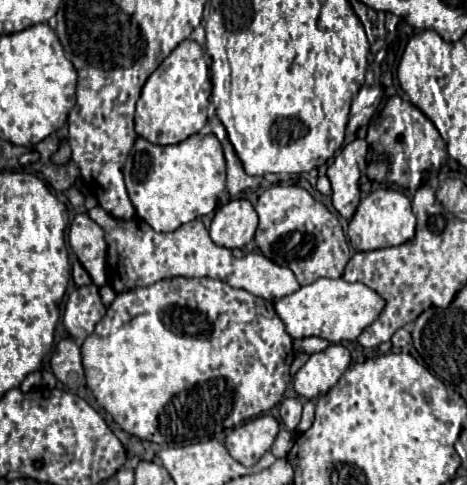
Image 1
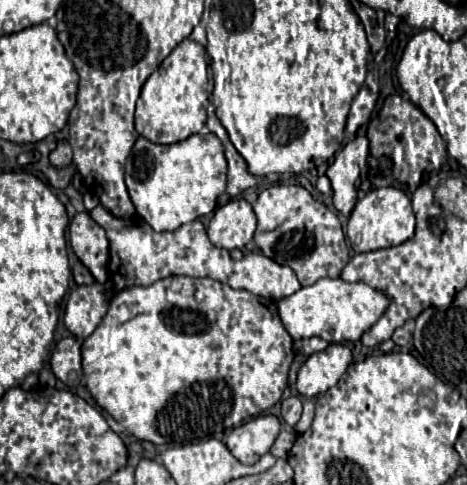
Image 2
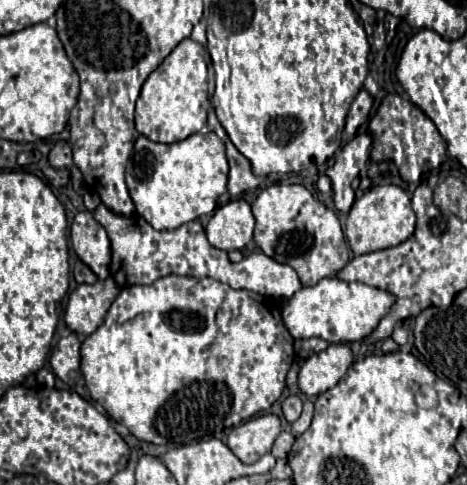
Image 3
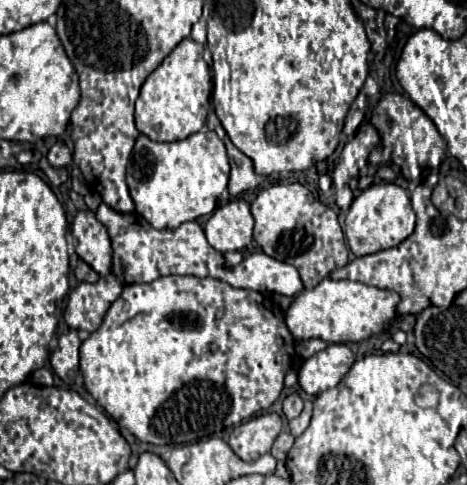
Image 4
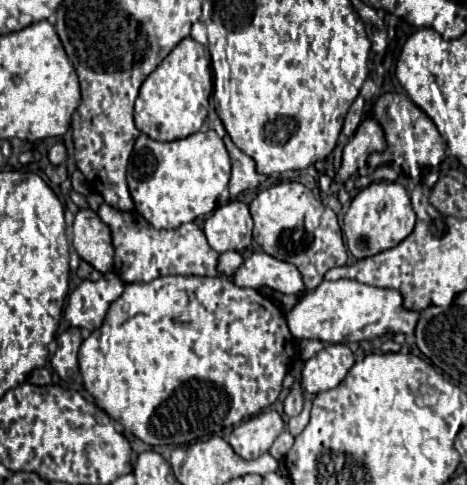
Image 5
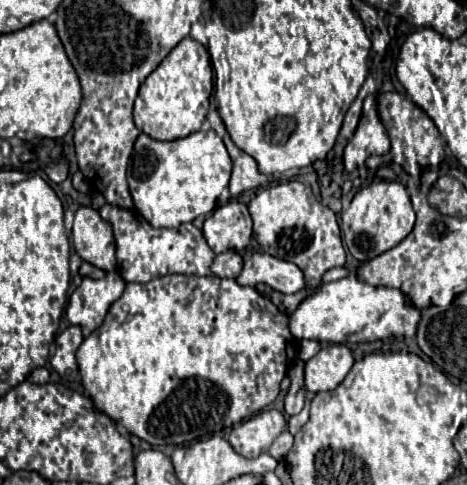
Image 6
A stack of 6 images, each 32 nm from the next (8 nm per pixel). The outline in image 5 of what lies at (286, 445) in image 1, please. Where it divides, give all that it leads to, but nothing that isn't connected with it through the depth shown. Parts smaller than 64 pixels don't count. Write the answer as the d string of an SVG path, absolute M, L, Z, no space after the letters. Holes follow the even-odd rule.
M284 430L284 432L274 440L274 444L272 444L272 448L270 448L270 454L272 454L278 462L282 462L282 460L286 458L288 450L292 448L292 442L294 442L294 436L292 436L288 430Z

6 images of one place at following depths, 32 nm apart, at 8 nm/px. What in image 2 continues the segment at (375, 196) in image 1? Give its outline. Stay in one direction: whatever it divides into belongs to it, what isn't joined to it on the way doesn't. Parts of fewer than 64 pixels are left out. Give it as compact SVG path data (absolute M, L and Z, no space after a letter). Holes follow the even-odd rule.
M382 186L370 190L364 198L356 202L346 224L346 236L356 254L392 248L410 240L414 236L414 212L410 198L400 188L394 186Z

